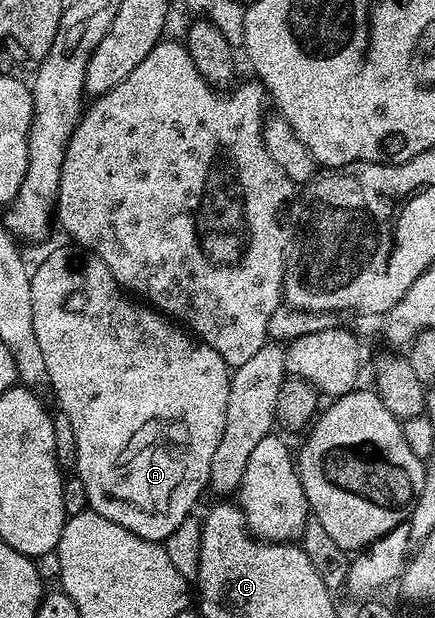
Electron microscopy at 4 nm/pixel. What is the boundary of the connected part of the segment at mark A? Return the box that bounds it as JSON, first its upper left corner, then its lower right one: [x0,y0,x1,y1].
[31,248,231,543]

